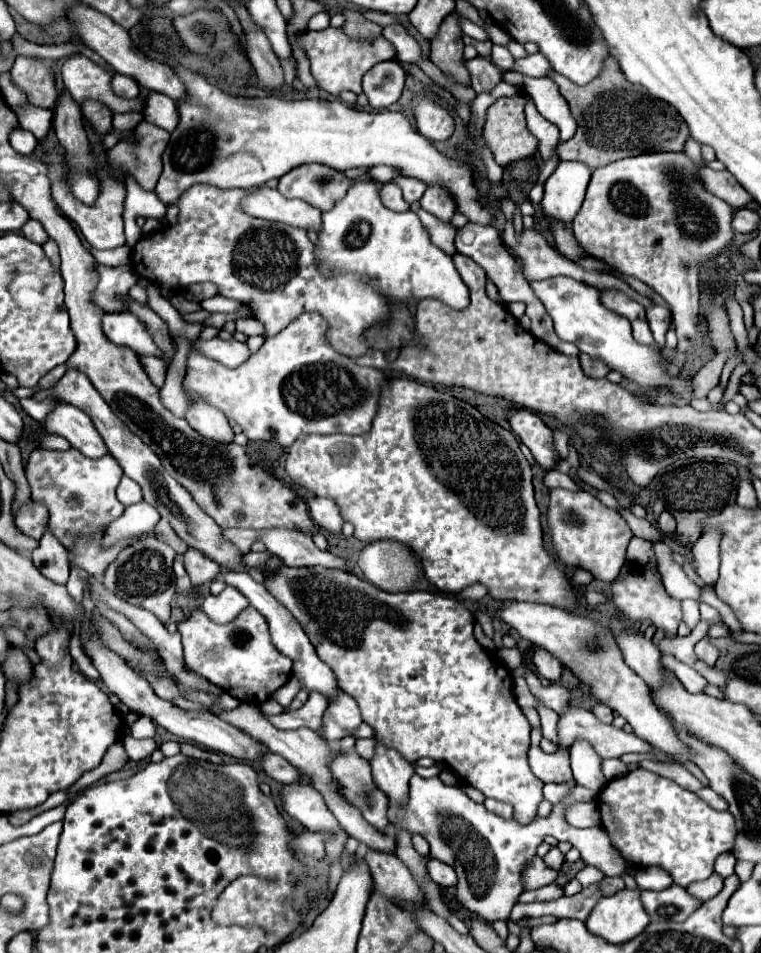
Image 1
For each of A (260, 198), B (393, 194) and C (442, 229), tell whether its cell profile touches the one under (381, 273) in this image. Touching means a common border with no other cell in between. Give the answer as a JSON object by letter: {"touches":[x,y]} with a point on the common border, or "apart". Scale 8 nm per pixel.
{"A":{"touches":[321,223]},"B":{"touches":[386,205]},"C":{"touches":[429,237]}}

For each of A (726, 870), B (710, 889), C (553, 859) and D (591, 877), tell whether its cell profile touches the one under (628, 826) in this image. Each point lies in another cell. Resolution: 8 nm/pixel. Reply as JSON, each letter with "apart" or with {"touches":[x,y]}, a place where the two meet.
{"A":{"touches":[717,857]},"B":{"touches":[700,880]},"C":"apart","D":"apart"}

